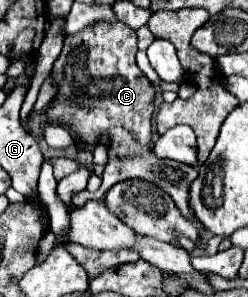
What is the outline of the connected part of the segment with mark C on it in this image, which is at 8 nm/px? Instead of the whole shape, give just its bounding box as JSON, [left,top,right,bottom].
[46,21,198,219]

